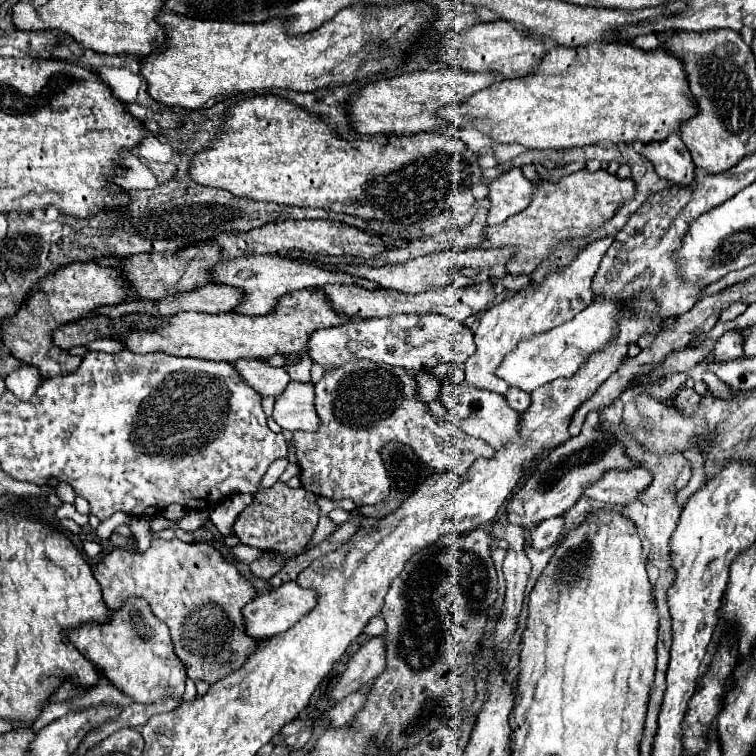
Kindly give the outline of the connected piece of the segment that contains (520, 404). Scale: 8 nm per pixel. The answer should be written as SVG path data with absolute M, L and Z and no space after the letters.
M510 388L504 394L504 400L508 402L508 406L512 406L518 412L522 412L522 410L526 410L526 406L530 406L530 394L524 390L518 390L518 388Z

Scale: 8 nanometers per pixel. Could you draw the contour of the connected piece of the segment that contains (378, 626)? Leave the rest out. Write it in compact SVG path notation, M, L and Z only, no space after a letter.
M374 616L374 618L366 624L364 634L366 634L366 636L380 636L380 634L384 634L384 630L386 630L386 624L384 624L382 616Z

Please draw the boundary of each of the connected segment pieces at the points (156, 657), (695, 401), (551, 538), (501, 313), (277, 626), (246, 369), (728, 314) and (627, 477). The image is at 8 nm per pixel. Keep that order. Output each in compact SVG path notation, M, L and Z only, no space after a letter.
M128 598L120 610L110 610L110 618L104 624L86 622L74 630L68 630L68 640L92 660L98 670L120 690L132 696L136 702L154 702L164 696L182 696L186 682L186 668L174 654L168 628L160 622L146 600Z
M684 388L684 390L680 390L678 392L678 396L676 396L676 406L678 408L682 408L686 414L690 414L694 408L698 408L698 404L704 400L704 396L698 396L694 390L690 390L690 388Z
M550 518L550 520L542 520L530 534L532 538L532 548L536 550L548 550L550 546L554 546L564 534L564 522L562 518Z
M604 236L600 240L592 240L590 244L582 246L570 260L568 266L558 266L552 268L550 274L540 284L534 284L532 290L520 290L514 296L502 300L500 304L492 304L480 318L480 326L474 332L474 342L476 342L476 352L466 360L466 380L472 386L492 390L492 392L506 392L508 386L502 382L494 370L498 368L498 362L514 350L518 340L530 336L530 334L540 334L550 328L556 328L568 320L572 320L578 312L582 312L590 302L590 282L594 272L598 270L598 264L604 256L604 252L610 248L614 242L614 236Z
M288 582L264 596L254 598L252 602L248 602L242 608L242 618L244 618L244 628L246 634L250 634L250 638L268 638L280 632L286 632L288 628L292 628L306 612L310 612L314 608L316 602L316 594L312 590L302 590L296 582Z
M240 358L234 362L234 368L260 396L280 396L290 382L290 376L284 368L272 368L264 360Z
M734 302L734 304L730 304L726 310L722 310L722 314L720 314L720 322L730 322L730 320L734 320L734 318L740 316L746 308L748 308L746 302Z
M646 468L628 472L604 474L594 486L584 490L586 496L604 504L628 504L638 500L638 496L650 486L652 474Z

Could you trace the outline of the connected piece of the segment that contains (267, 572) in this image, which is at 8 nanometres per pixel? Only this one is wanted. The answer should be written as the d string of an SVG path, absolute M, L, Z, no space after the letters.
M266 552L260 560L250 564L250 572L260 580L268 580L280 568L282 568L282 558L274 558L274 552Z

